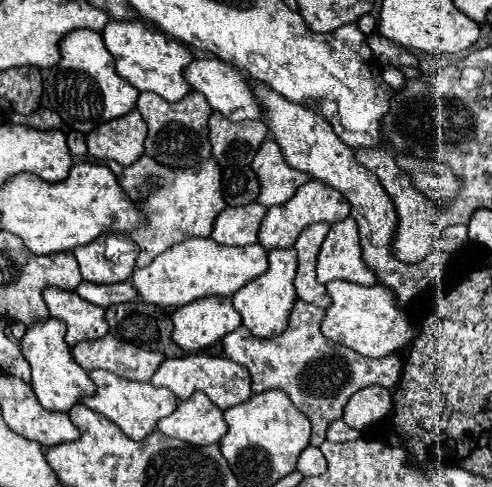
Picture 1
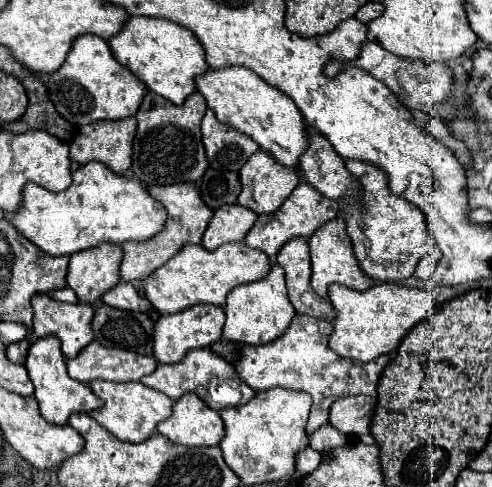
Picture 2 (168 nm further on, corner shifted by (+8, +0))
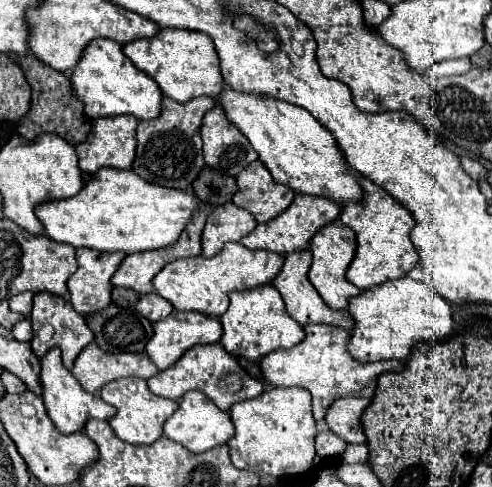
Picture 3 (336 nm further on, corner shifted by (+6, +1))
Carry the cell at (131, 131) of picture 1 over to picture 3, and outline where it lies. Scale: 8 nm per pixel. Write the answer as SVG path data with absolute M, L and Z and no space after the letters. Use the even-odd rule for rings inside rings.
M110 116L110 118L94 120L90 132L86 134L86 140L76 146L80 168L88 174L94 174L102 166L130 170L134 162L134 150L136 150L136 126L138 120L134 116Z

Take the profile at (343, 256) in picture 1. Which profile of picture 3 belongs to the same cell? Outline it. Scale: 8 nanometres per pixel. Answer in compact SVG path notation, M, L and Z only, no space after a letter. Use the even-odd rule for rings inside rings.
M338 218L334 222L330 222L328 226L320 228L314 238L310 240L310 250L312 250L312 266L308 272L308 278L312 282L312 286L318 290L318 294L322 296L322 300L334 308L334 310L342 310L348 306L348 298L350 296L358 296L360 288L354 286L352 282L346 280L346 268L352 262L354 254L356 254L356 234L352 228L344 226Z

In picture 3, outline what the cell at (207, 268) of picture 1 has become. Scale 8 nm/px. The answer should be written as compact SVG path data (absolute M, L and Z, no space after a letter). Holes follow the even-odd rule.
M230 242L222 248L220 254L212 258L194 256L194 258L180 258L170 262L154 276L152 284L154 284L154 292L164 300L168 300L174 306L174 310L194 310L218 318L226 312L228 292L246 290L272 282L278 270L282 268L282 262L284 256L276 252L250 250L250 248L246 250L246 246L242 246L240 242Z

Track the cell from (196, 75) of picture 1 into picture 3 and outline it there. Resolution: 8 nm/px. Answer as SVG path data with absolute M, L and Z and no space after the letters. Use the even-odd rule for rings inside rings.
M228 86L218 94L218 100L226 118L248 138L252 148L258 152L258 158L270 170L274 182L282 182L294 192L324 196L334 202L360 200L360 186L346 166L334 136L304 108L284 100L274 100L264 94L240 92Z

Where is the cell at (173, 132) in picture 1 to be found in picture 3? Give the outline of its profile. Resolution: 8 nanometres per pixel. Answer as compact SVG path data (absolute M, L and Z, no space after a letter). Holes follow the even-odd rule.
M198 96L188 100L186 104L178 104L170 98L164 98L158 118L140 120L138 124L138 146L136 146L136 160L132 170L140 178L152 184L186 190L204 168L200 126L204 114L212 106L214 106L214 98L210 96Z

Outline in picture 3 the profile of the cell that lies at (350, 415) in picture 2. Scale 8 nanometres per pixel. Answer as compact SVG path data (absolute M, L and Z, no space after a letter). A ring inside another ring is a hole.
M338 398L326 412L328 428L344 438L346 442L362 444L366 442L366 434L362 430L360 418L368 408L370 398Z

